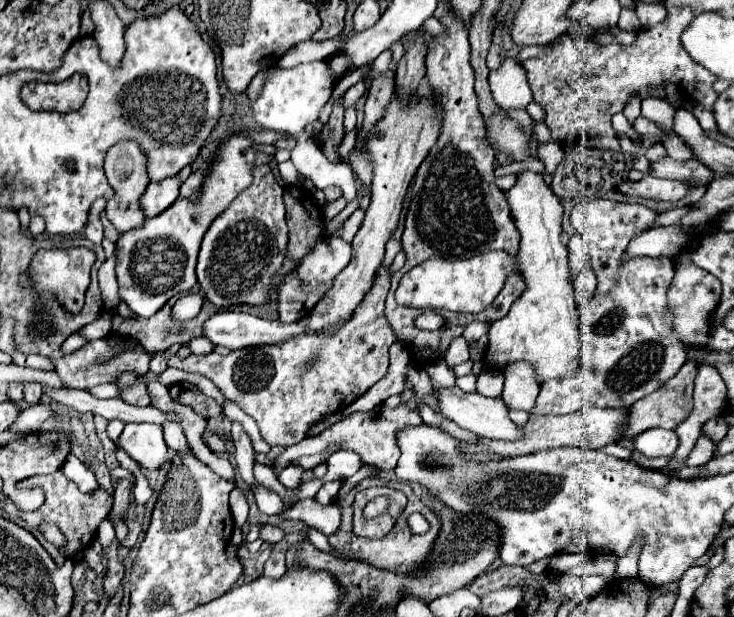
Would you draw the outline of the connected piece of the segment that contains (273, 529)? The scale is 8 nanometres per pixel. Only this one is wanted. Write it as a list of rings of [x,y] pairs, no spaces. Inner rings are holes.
[[[266,523],[262,526],[259,537],[270,543],[278,543],[284,537],[284,531],[280,527]]]

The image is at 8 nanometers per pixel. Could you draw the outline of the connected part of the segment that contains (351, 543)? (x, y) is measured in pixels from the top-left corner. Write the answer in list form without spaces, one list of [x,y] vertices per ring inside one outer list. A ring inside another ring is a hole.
[[[389,482],[386,483],[388,487],[394,487],[398,491],[406,493],[408,497],[408,505],[406,505],[406,511],[402,513],[402,517],[396,521],[394,529],[382,537],[382,539],[366,539],[366,537],[356,537],[354,531],[352,531],[352,519],[353,519],[353,502],[355,499],[355,493],[357,489],[352,489],[342,501],[340,501],[340,511],[342,511],[342,521],[340,521],[340,527],[336,533],[332,533],[328,537],[328,543],[332,547],[332,555],[338,557],[338,559],[346,559],[346,561],[362,561],[362,563],[368,563],[368,565],[374,565],[378,569],[386,569],[386,571],[394,571],[394,573],[410,573],[414,571],[418,565],[422,565],[426,561],[426,555],[428,555],[428,549],[430,545],[434,543],[434,539],[438,537],[438,529],[440,529],[440,521],[438,517],[432,513],[432,509],[422,503],[414,491],[408,487],[406,483]],[[410,513],[422,513],[426,517],[426,521],[430,523],[430,529],[424,533],[424,535],[416,535],[410,531],[410,527],[406,525],[406,519]]]

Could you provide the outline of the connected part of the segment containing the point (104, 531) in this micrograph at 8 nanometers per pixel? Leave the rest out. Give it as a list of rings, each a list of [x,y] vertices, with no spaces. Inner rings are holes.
[[[104,519],[104,521],[100,523],[100,527],[98,527],[98,541],[100,541],[102,547],[106,549],[106,547],[112,543],[112,539],[114,539],[114,525],[112,525],[112,521]]]

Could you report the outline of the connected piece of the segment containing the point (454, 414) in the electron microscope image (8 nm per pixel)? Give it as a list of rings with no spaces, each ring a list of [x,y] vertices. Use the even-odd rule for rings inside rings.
[[[448,387],[448,389],[436,389],[436,399],[440,413],[454,421],[458,427],[472,431],[474,435],[480,437],[490,437],[490,439],[520,439],[522,431],[510,421],[508,417],[508,407],[502,399],[488,399],[480,393],[462,393],[458,387]]]

